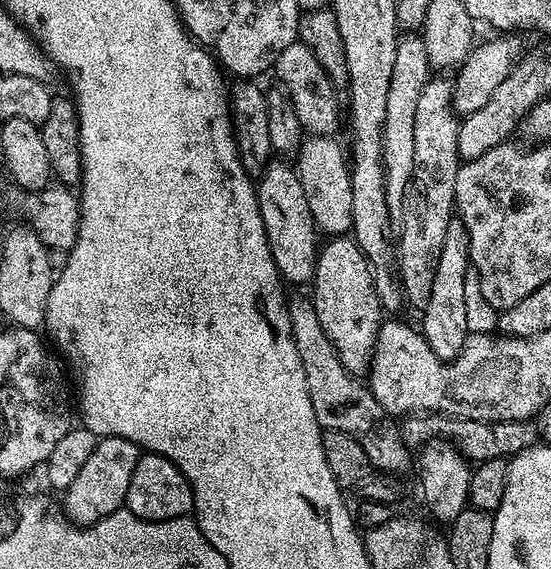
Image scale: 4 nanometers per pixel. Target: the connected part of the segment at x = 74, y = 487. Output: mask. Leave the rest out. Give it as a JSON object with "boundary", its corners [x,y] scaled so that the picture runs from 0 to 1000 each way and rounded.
{"boundary":[[[189,770],[160,801],[152,822],[138,835],[138,844],[123,851],[109,875],[109,888],[122,910],[136,924],[165,924],[203,900],[223,895],[232,872],[232,851],[240,851],[240,830],[247,830],[247,815],[254,803],[254,786],[240,780],[240,773],[223,770]]]}

